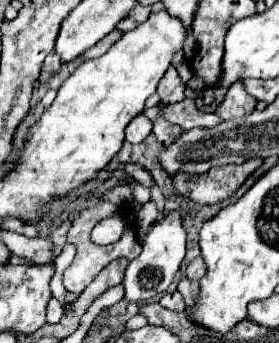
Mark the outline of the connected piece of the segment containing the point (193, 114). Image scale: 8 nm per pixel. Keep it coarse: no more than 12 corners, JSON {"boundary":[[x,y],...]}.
{"boundary":[[194,99],[142,111],[150,121],[166,119],[184,129],[216,127],[214,113],[202,113]]}

